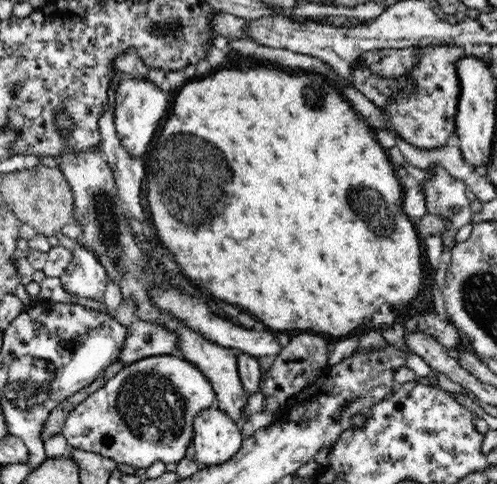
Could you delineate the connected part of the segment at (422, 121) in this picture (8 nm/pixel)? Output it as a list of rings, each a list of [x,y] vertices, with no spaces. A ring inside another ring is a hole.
[[[422,45],[419,61],[407,72],[411,87],[402,89],[383,112],[387,128],[420,150],[435,150],[448,144],[456,131],[456,112],[462,87],[456,64],[469,52],[465,45]]]

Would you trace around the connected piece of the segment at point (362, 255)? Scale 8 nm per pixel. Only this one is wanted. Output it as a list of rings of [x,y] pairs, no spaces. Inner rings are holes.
[[[260,66],[260,68],[248,68],[248,70],[236,70],[236,68],[234,70],[220,70],[220,72],[216,72],[212,76],[206,76],[202,80],[200,78],[190,80],[173,96],[171,106],[169,107],[169,114],[158,132],[154,134],[154,139],[151,141],[150,150],[147,152],[144,164],[146,170],[146,199],[150,206],[150,213],[152,213],[151,224],[156,230],[159,240],[164,244],[164,251],[179,264],[180,272],[184,272],[188,278],[192,278],[192,280],[198,282],[198,288],[204,286],[204,292],[206,292],[206,286],[210,286],[208,292],[212,292],[216,298],[252,312],[252,315],[255,317],[258,316],[258,319],[272,332],[316,332],[316,334],[326,334],[326,337],[330,336],[330,339],[335,341],[351,336],[351,334],[356,334],[360,330],[360,326],[364,324],[364,320],[370,320],[372,314],[380,312],[382,304],[388,304],[391,309],[396,308],[396,310],[400,310],[400,308],[408,306],[410,302],[414,302],[420,296],[422,288],[424,288],[424,282],[422,282],[422,278],[424,278],[424,274],[422,273],[424,272],[424,262],[420,261],[420,243],[422,237],[415,228],[416,224],[404,213],[402,198],[405,189],[401,183],[402,180],[399,180],[399,176],[396,174],[396,167],[392,163],[389,153],[377,141],[371,126],[353,109],[347,99],[336,89],[336,86],[325,76],[308,72],[286,72],[276,66],[275,68]]]

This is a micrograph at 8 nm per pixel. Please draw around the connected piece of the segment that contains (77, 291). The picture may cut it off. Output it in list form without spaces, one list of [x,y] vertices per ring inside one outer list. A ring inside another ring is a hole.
[[[78,242],[61,282],[62,287],[74,297],[102,302],[109,277],[98,255]]]

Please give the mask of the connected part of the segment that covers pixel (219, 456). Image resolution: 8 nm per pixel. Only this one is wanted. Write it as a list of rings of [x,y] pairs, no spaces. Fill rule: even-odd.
[[[208,408],[204,412],[200,412],[195,418],[195,431],[192,442],[196,450],[195,459],[205,467],[216,466],[216,464],[224,464],[226,460],[230,460],[238,448],[242,446],[243,437],[241,426],[238,422],[232,420],[220,408]]]

